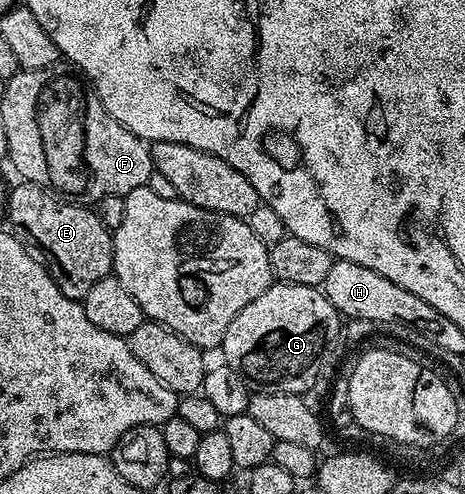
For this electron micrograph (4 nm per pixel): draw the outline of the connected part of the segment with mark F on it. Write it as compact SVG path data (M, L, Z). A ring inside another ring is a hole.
M85 84L80 87L82 95L82 115L80 115L80 147L82 137L84 143L84 157L78 157L78 179L82 181L78 189L56 186L55 194L65 195L70 199L77 199L82 203L96 203L108 195L125 195L136 187L147 184L154 171L154 164L150 158L150 145L141 141L132 131L128 131L104 107L97 93L91 91Z

